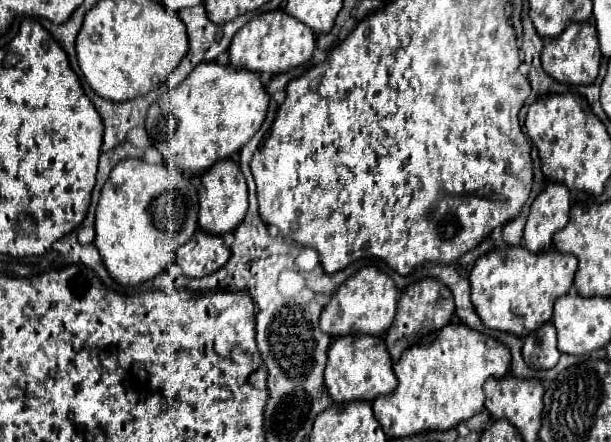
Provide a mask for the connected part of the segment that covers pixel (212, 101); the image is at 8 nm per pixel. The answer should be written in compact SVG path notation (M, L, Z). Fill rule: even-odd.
M205 61L191 71L187 81L161 95L147 111L145 129L151 145L157 147L163 159L191 173L205 173L215 161L239 151L261 127L269 105L269 95L259 79L259 73Z

